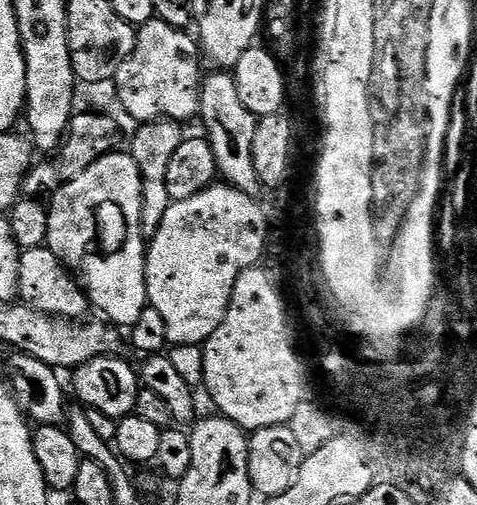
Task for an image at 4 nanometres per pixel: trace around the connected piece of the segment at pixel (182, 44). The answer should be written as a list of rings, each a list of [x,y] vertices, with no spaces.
[[[153,18],[139,25],[136,34],[136,48],[118,66],[114,81],[116,96],[120,104],[136,119],[149,120],[196,120],[200,110],[200,85],[202,83],[202,53],[197,41],[182,28],[175,28],[166,22]]]

